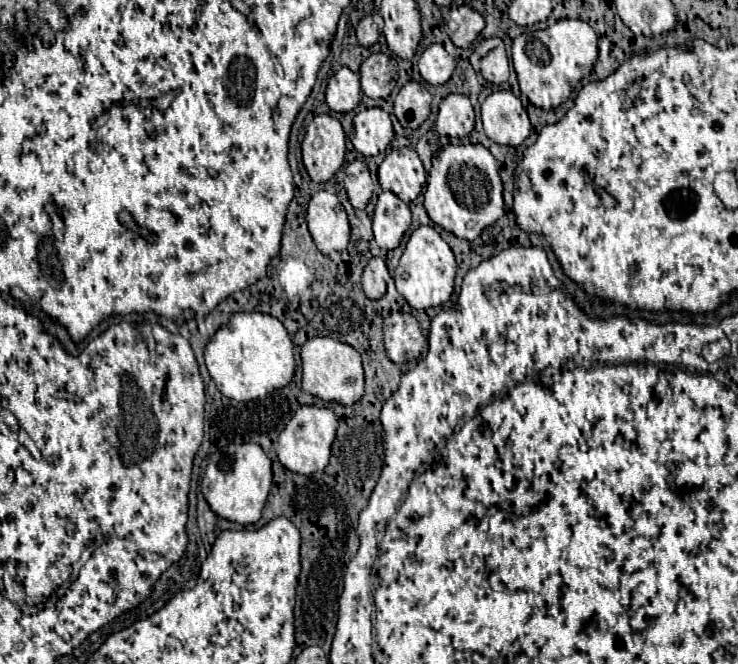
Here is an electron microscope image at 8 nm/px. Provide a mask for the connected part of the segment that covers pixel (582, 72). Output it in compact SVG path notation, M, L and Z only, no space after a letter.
M558 19L554 25L536 31L522 31L512 41L512 63L518 75L520 91L532 105L552 109L562 105L574 85L584 79L598 57L598 37L594 29L580 19Z

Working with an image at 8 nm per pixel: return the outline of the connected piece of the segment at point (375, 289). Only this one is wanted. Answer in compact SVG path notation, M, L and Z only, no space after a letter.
M372 257L368 261L368 265L362 271L362 287L364 293L370 299L380 299L386 293L386 279L388 279L388 267L384 263L384 259L380 257Z

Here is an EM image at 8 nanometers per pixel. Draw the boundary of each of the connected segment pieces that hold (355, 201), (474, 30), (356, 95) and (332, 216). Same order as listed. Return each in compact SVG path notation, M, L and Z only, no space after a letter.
M356 159L356 161L346 165L344 173L346 173L346 177L344 177L344 189L348 193L348 199L350 199L352 207L354 209L364 209L368 205L372 189L374 189L374 183L370 179L366 163Z
M458 5L450 9L448 29L456 47L468 47L484 29L484 17L470 5Z
M348 67L338 69L326 85L326 103L336 113L352 111L360 101L360 79Z
M328 191L312 195L306 211L306 223L310 235L322 253L342 251L350 239L350 225L344 207L338 197Z

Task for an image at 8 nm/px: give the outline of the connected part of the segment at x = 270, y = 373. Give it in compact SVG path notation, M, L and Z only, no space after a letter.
M234 313L206 343L206 367L222 395L234 401L252 401L290 383L296 363L292 341L284 325L266 313Z

